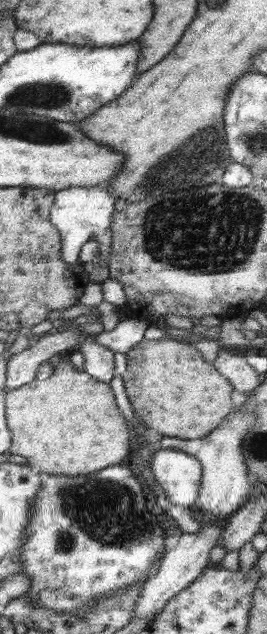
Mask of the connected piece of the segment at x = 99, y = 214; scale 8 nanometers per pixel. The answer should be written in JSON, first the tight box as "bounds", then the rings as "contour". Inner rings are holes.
{"bounds":[51,186,115,266],"contour":[[[72,186],[72,188],[56,192],[55,204],[51,210],[51,221],[62,235],[62,260],[66,264],[79,266],[82,246],[92,238],[96,238],[99,246],[104,244],[104,262],[108,262],[110,243],[112,243],[110,221],[114,202],[115,199],[110,196],[110,193],[104,187]]]}

